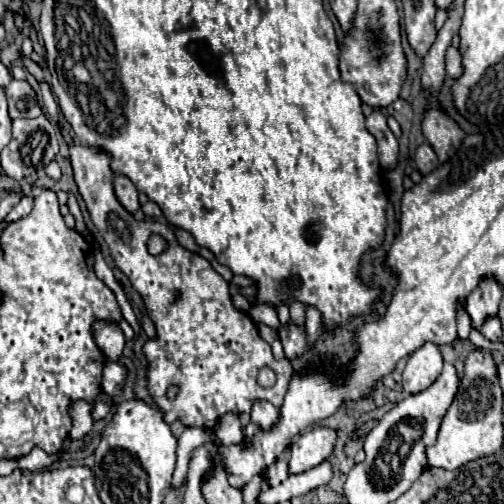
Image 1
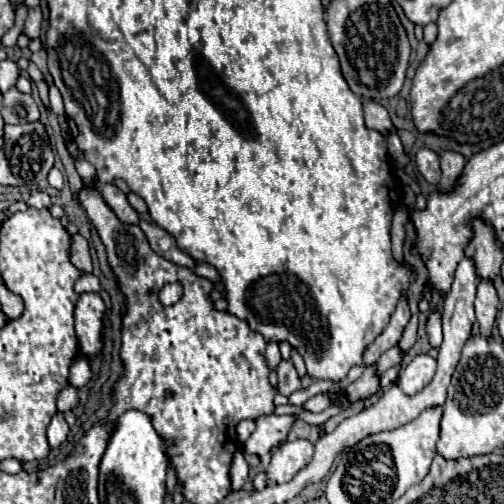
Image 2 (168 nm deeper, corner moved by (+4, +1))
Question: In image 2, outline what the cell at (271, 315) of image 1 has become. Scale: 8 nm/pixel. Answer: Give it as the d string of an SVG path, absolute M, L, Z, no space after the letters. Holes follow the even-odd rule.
M268 343L268 347L266 347L266 365L268 365L270 369L276 369L280 361L282 361L282 359L280 359L278 345L276 345L276 343Z

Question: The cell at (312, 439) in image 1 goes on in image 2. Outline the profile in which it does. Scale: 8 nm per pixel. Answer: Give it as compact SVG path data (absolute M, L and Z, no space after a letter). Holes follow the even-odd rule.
M296 439L296 441L286 441L276 447L272 461L266 469L268 481L272 485L282 485L288 483L302 467L308 465L314 453L314 443L306 439Z

